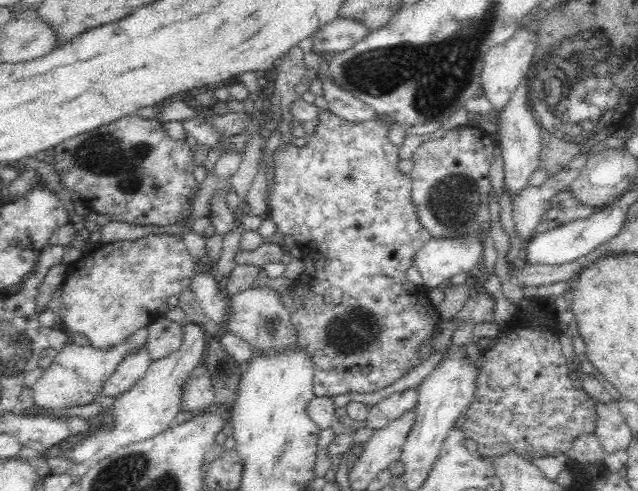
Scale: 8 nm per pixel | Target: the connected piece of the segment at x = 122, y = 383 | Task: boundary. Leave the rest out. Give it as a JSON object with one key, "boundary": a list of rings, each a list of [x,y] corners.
{"boundary":[[[147,344],[128,352],[121,357],[112,375],[104,382],[100,395],[119,396],[146,375],[152,362]]]}

